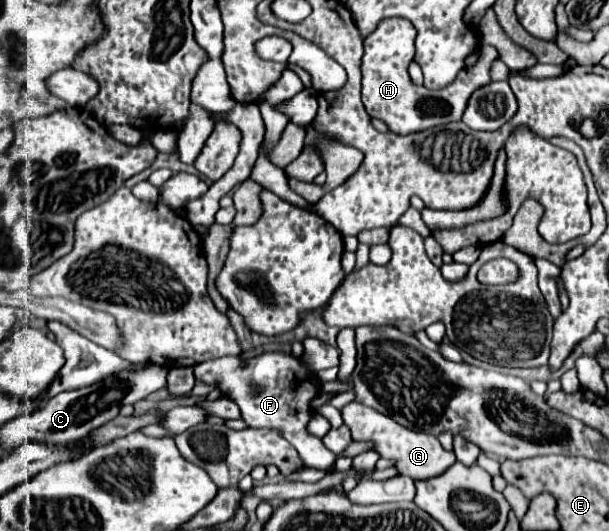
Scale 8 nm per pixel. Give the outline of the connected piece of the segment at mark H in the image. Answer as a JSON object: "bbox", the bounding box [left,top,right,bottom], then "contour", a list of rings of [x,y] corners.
{"bbox":[361,17,499,135],"contour":[[[403,17],[385,19],[365,39],[365,53],[361,59],[361,73],[363,73],[361,101],[371,117],[385,121],[387,127],[399,135],[423,131],[451,121],[461,121],[473,91],[491,81],[491,75],[489,75],[491,63],[499,57],[493,45],[481,45],[481,53],[475,65],[471,65],[469,69],[463,69],[455,77],[455,81],[443,87],[441,91],[429,91],[425,87],[415,87],[407,73],[407,67],[415,55],[415,37],[417,37],[417,31],[409,19],[403,19]]]}

